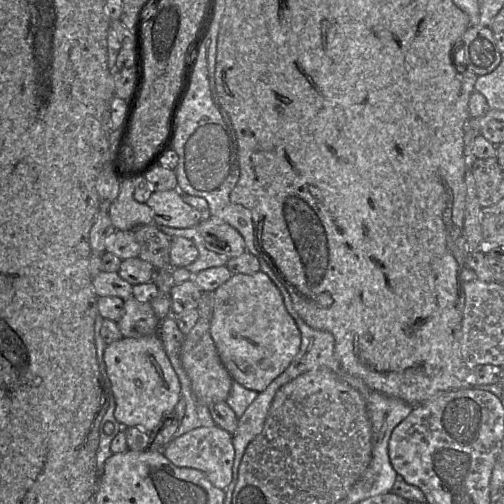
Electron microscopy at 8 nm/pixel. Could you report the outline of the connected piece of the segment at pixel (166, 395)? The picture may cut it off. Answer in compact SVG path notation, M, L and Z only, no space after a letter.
M158 335L140 338L122 337L107 344L104 354L106 373L115 399L114 415L124 427L152 432L173 412L181 398L178 377L163 349Z

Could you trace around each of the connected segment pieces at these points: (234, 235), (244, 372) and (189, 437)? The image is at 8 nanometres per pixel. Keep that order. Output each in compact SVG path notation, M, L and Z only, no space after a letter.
M203 218L196 226L207 249L229 258L238 257L246 251L241 234L228 223L217 218Z
M261 270L254 274L233 274L213 292L214 313L210 333L219 358L232 379L257 393L264 391L293 361L301 345L301 333L287 311L279 289Z
M216 425L196 428L173 439L163 450L163 455L177 467L201 471L212 485L221 490L232 480L235 457L232 435Z

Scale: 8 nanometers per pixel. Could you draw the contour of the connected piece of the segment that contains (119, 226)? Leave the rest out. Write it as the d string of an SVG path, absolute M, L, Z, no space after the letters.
M138 179L121 182L119 194L108 208L109 217L116 230L133 230L137 226L154 222L151 208L134 199L137 184Z

